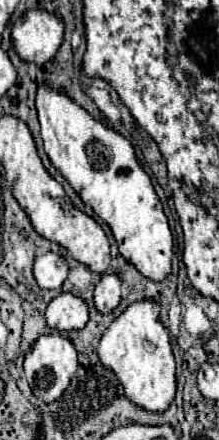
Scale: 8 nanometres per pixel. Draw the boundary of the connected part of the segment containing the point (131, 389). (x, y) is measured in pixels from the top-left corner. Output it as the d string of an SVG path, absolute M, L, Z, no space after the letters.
M145 298L133 302L105 330L97 354L103 366L117 374L125 386L127 398L145 410L163 412L175 398L175 358L171 352L169 332L161 322L161 302Z

